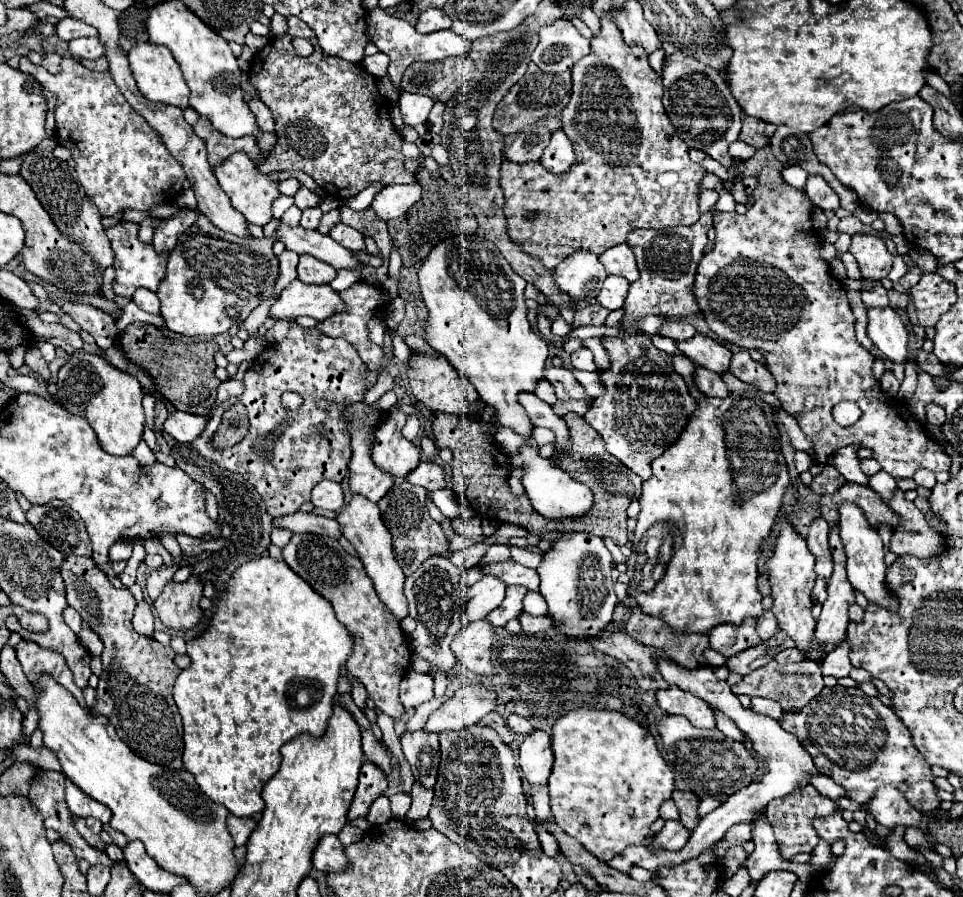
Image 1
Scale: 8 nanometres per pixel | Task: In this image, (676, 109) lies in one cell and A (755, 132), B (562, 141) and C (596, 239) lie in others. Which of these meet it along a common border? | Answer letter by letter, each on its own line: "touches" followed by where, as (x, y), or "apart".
A: touches (741, 126)
B: apart
C: touches (667, 115)

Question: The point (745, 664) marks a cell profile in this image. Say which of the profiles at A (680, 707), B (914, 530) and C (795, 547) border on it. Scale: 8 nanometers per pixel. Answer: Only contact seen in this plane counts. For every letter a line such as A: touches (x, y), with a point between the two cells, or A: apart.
A: apart
B: apart
C: touches (789, 636)

